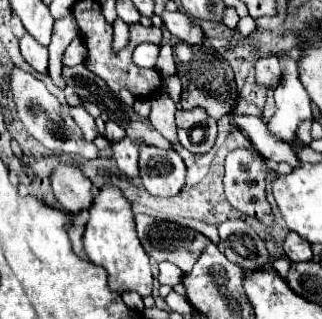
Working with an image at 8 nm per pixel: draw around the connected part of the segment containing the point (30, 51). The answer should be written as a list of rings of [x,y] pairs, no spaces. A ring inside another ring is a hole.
[[[24,34],[20,38],[20,50],[24,60],[40,74],[46,74],[48,68],[48,48],[44,48],[42,44],[38,44],[34,38],[30,38],[30,34]]]

